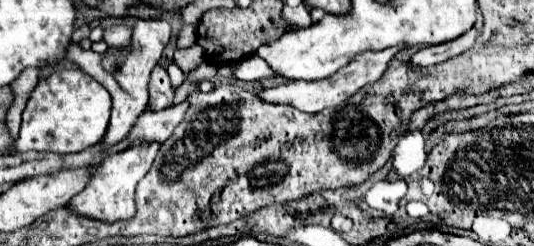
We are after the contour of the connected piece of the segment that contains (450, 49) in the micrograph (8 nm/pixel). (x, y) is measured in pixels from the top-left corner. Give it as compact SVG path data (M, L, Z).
M475 23L467 33L463 33L461 37L449 41L449 43L439 43L439 45L431 45L431 47L423 47L421 51L417 51L413 57L411 57L411 63L413 65L419 65L419 67L427 67L427 65L435 65L435 63L441 63L441 61L447 61L463 51L467 51L479 37L481 33L481 23Z

